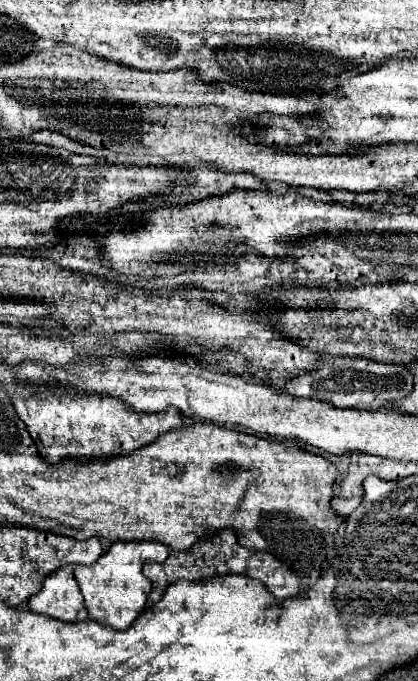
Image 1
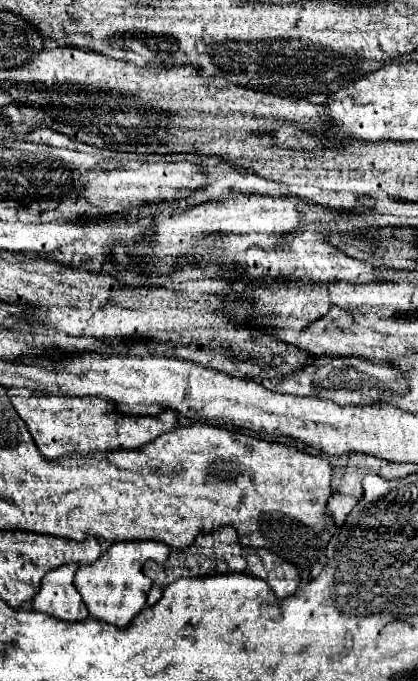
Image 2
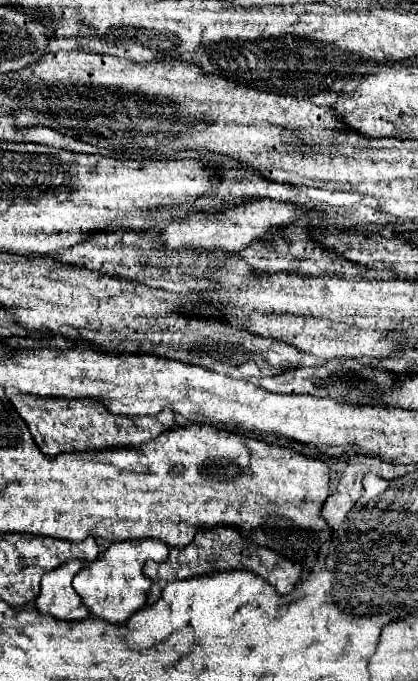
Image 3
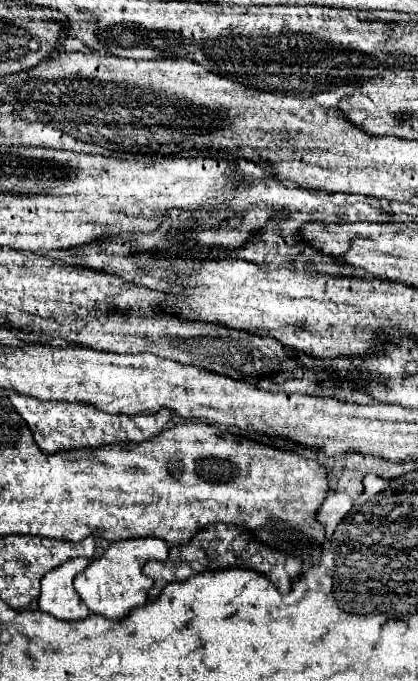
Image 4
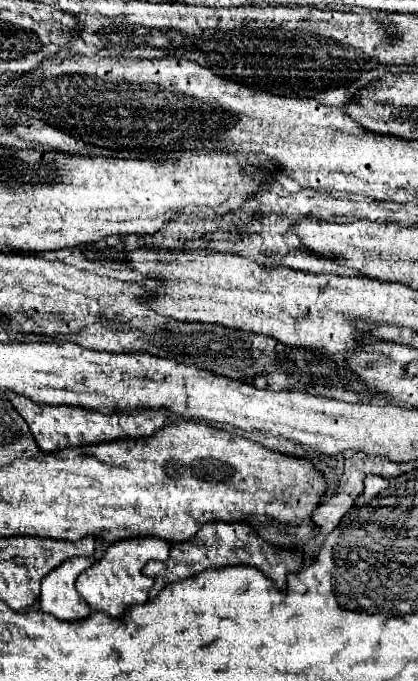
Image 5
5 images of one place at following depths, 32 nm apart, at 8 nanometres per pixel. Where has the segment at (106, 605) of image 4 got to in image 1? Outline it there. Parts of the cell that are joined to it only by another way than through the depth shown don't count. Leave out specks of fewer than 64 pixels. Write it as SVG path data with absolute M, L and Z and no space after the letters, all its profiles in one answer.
M114 542L106 554L100 556L90 566L78 564L74 568L74 578L80 584L88 616L104 626L114 630L128 630L132 622L142 614L152 582L142 574L144 560L164 562L168 558L168 548L156 542Z

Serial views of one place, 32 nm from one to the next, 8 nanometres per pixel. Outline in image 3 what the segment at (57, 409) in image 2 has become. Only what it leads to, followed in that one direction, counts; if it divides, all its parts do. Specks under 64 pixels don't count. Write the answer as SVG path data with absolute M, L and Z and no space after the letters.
M14 394L12 404L16 412L26 420L34 442L40 452L48 458L54 458L62 452L84 452L84 450L110 450L140 446L148 440L154 440L166 430L176 426L174 412L164 410L156 416L116 416L106 410L104 404L94 400L66 400L66 398L40 398L32 394Z

